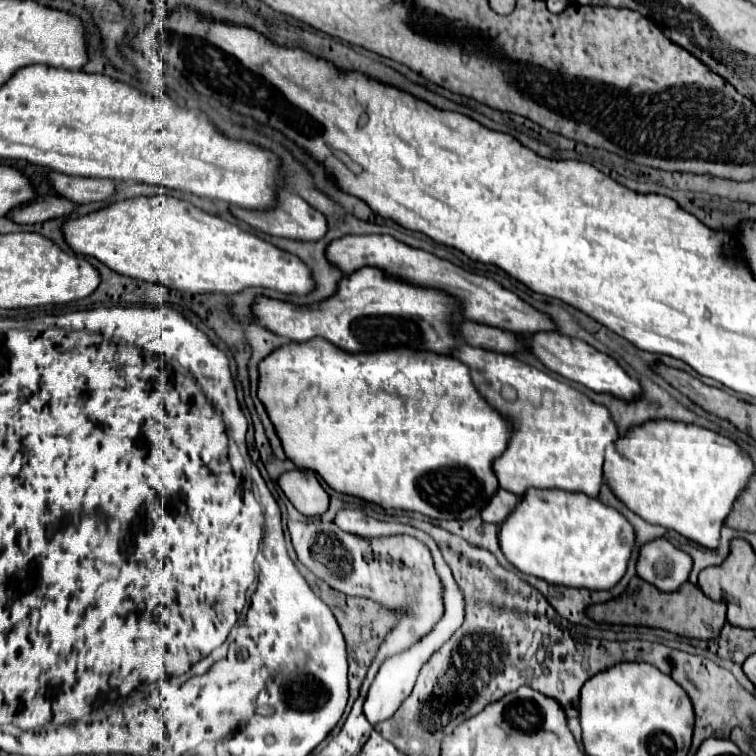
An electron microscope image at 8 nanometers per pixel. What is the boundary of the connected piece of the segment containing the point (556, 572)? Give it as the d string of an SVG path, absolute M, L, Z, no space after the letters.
M531 489L531 493L523 495L523 501L519 501L519 505L515 505L515 513L511 513L511 517L507 517L507 521L503 521L503 525L499 525L499 547L503 549L503 555L507 557L507 561L517 567L521 573L525 575L535 575L539 579L545 579L547 583L555 583L555 585L567 585L567 587L585 587L585 589L611 589L613 585L617 585L617 581L625 575L627 571L627 563L631 557L635 545L635 533L633 527L629 525L629 521L613 507L601 503L599 499L593 497L583 497L583 493L563 493L561 489Z

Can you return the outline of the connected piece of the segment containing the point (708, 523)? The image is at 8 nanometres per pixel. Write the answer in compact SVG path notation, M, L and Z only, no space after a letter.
M671 419L645 421L621 433L605 453L603 469L613 495L633 513L709 549L719 545L721 525L753 475L753 463L737 443L699 425Z

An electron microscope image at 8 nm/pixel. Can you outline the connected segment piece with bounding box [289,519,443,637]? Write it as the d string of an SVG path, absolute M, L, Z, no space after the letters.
M309 519L307 523L289 521L291 543L297 559L325 581L331 589L345 595L361 595L373 601L385 603L389 609L409 609L413 615L401 619L399 627L389 635L417 635L429 633L435 621L443 617L443 583L433 565L433 557L421 541L409 535L363 539L341 531L335 523L323 523L319 519Z

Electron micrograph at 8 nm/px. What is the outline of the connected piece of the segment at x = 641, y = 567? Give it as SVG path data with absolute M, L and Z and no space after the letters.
M659 537L639 547L637 575L661 591L677 591L691 573L691 557Z

